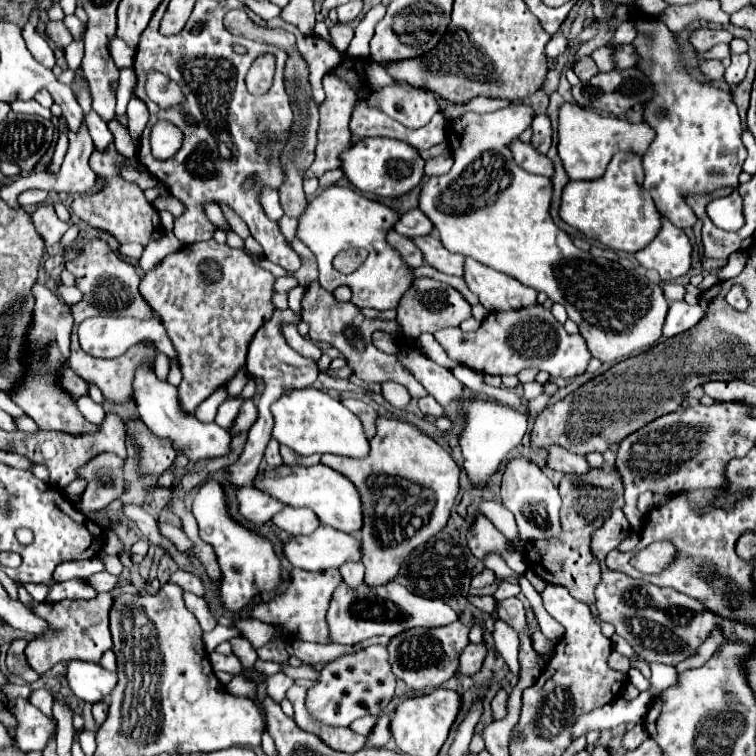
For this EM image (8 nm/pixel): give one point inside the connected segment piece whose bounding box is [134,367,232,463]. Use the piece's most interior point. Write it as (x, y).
(157, 401)

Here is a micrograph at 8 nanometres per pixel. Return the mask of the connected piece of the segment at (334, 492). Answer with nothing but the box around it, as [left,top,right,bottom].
[254,463,362,533]

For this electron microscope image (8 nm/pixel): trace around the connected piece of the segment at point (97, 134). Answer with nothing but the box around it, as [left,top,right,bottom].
[86,111,114,147]

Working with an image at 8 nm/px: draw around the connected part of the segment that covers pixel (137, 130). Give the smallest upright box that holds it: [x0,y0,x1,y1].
[126,97,150,141]

